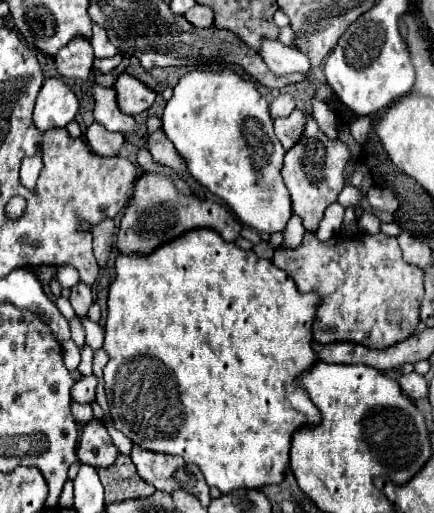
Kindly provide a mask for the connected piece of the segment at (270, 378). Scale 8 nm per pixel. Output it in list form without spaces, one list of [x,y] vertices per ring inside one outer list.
[[[194,228],[162,244],[156,252],[148,256],[124,256],[120,254],[114,264],[116,278],[110,286],[108,294],[108,316],[106,316],[106,336],[104,336],[104,350],[108,354],[108,364],[104,366],[104,390],[106,400],[114,418],[116,428],[126,434],[136,446],[152,452],[174,454],[182,456],[184,462],[196,464],[206,482],[216,486],[222,494],[228,494],[238,488],[262,488],[266,484],[278,484],[284,478],[284,470],[288,466],[288,452],[290,452],[290,438],[294,430],[304,424],[320,422],[320,412],[308,398],[308,394],[296,386],[296,376],[308,370],[316,362],[316,354],[310,348],[312,342],[312,322],[316,314],[316,296],[314,294],[300,294],[296,290],[294,280],[280,268],[276,268],[270,260],[258,258],[254,252],[240,250],[236,244],[226,242],[216,230],[212,228]]]

